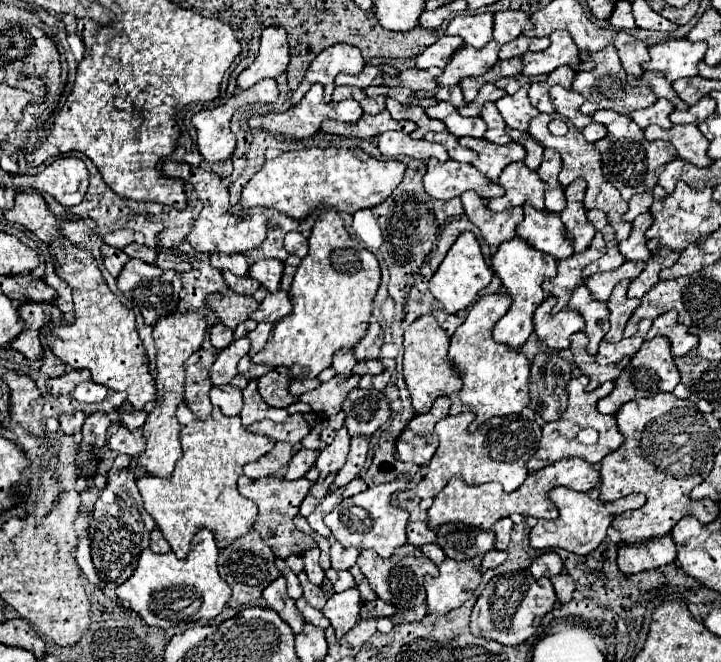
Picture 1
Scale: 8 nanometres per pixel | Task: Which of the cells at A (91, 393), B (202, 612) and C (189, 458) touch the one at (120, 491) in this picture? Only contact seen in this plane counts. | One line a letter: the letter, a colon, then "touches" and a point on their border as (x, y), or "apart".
A: apart
B: touches (132, 572)
C: touches (143, 504)

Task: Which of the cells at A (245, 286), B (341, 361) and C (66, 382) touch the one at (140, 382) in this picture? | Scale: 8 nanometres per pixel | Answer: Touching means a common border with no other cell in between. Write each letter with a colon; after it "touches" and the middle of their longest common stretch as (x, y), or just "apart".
A: apart
B: apart
C: touches (81, 369)

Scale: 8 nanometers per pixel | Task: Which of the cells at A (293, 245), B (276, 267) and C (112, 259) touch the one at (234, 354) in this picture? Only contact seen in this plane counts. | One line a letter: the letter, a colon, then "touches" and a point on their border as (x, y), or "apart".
A: apart
B: apart
C: apart

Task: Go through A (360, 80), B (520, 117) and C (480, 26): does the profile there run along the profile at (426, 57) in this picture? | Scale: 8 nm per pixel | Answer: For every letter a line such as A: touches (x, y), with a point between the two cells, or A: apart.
A: apart
B: apart
C: touches (456, 35)

